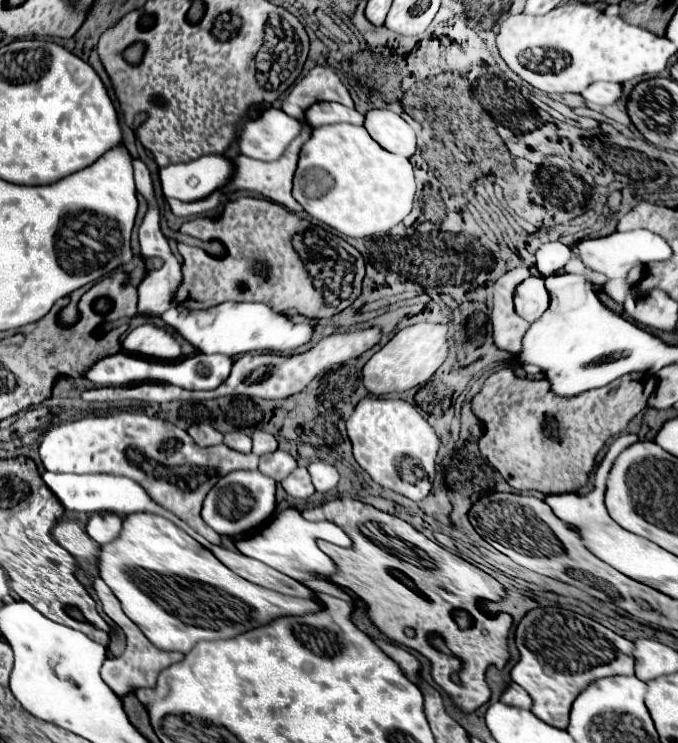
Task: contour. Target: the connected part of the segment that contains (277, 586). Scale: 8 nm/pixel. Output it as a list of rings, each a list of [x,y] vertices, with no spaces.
[[[210,544],[210,550],[212,554],[218,556],[218,560],[228,566],[234,574],[246,578],[248,582],[254,582],[262,588],[268,588],[268,590],[274,590],[274,592],[280,592],[280,594],[286,594],[286,596],[298,596],[298,598],[314,598],[314,594],[302,586],[300,582],[284,576],[282,572],[254,560],[254,558],[248,558],[240,552],[232,552],[232,550],[226,550],[222,546],[214,546]]]

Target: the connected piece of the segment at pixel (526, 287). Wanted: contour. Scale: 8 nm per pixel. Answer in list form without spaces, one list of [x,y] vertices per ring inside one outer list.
[[[532,272],[528,280],[516,286],[516,296],[514,296],[514,308],[516,314],[528,322],[534,322],[546,308],[548,308],[548,292],[542,284],[542,278]]]

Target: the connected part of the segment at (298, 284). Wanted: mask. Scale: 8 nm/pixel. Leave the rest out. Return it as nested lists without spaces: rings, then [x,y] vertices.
[[[238,198],[226,202],[220,216],[206,218],[198,216],[182,224],[180,232],[194,236],[202,242],[218,240],[224,246],[222,256],[210,256],[198,246],[188,246],[176,242],[184,262],[182,262],[182,282],[176,290],[176,306],[190,308],[210,308],[226,300],[232,302],[264,302],[276,312],[294,308],[306,318],[332,318],[338,308],[328,308],[322,294],[314,288],[310,274],[306,272],[300,256],[292,248],[292,234],[304,230],[306,220],[298,218],[294,212],[282,208],[264,198]]]

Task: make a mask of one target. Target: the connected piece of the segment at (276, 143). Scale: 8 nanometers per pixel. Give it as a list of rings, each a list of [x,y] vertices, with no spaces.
[[[270,106],[258,118],[240,124],[236,136],[238,152],[254,160],[276,160],[298,132],[300,124],[294,118]]]

